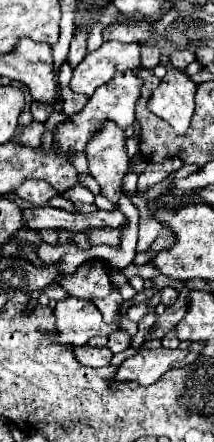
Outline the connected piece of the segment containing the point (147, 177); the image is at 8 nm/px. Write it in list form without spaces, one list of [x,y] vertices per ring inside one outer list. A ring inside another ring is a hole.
[[[177,157],[172,160],[167,159],[166,161],[161,162],[161,164],[153,164],[153,162],[149,162],[147,168],[145,168],[145,172],[139,176],[137,190],[139,190],[139,192],[147,192],[149,186],[159,184],[161,180],[165,180],[182,166],[183,162]]]

